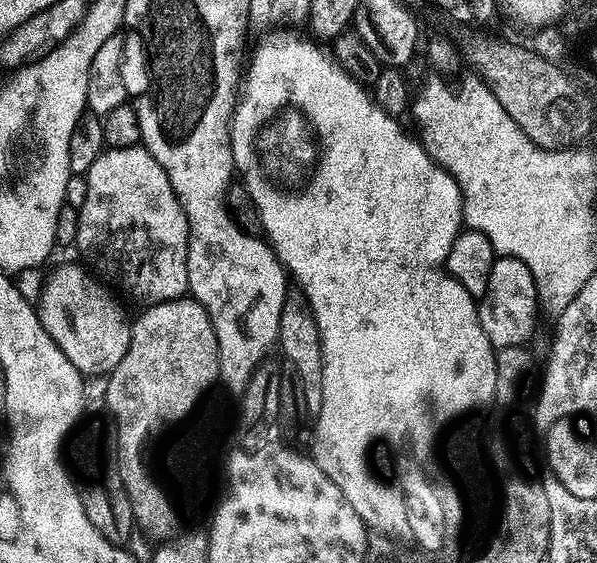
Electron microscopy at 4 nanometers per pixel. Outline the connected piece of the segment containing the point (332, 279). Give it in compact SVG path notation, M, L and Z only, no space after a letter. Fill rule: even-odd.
M272 32L269 36L264 36L256 44L256 49L251 52L246 60L246 71L242 76L242 87L238 92L238 99L236 101L236 108L232 111L232 123L228 129L228 137L232 143L232 162L235 171L238 173L239 179L246 186L246 190L250 194L250 198L254 198L254 206L258 210L258 218L260 219L260 226L263 235L266 237L266 242L271 246L272 252L280 260L284 266L284 271L302 290L302 295L308 302L308 308L312 311L312 317L318 328L320 335L320 345L322 346L322 410L314 418L316 429L312 432L312 452L310 451L310 458L322 470L322 474L326 474L326 478L330 478L330 482L334 482L334 486L338 486L338 490L342 490L342 494L346 498L346 502L350 502L350 506L354 506L354 510L358 514L358 518L364 520L365 525L369 529L375 530L377 533L385 536L395 537L396 532L403 533L406 528L406 514L400 512L400 496L396 496L396 492L392 492L392 488L384 488L384 484L372 484L372 476L368 476L368 468L364 468L364 455L366 450L370 450L370 442L375 440L382 440L386 436L394 436L397 434L407 434L412 438L423 437L426 432L438 432L443 424L446 422L446 414L457 414L458 409L470 408L472 409L477 402L482 402L487 405L493 399L493 392L495 390L495 358L496 352L492 347L490 338L486 338L486 330L482 330L480 325L480 309L478 307L477 297L471 296L461 284L456 281L452 276L449 276L446 267L448 262L448 255L450 254L450 246L454 246L456 236L462 231L464 224L464 199L460 193L458 182L454 182L452 175L445 170L445 168L433 160L427 150L424 149L423 144L411 131L407 132L403 128L401 121L397 117L389 114L382 105L377 104L373 99L373 93L361 81L358 81L336 60L335 55L331 51L319 48L315 44L317 41L303 40L300 36L295 36L292 32Z

